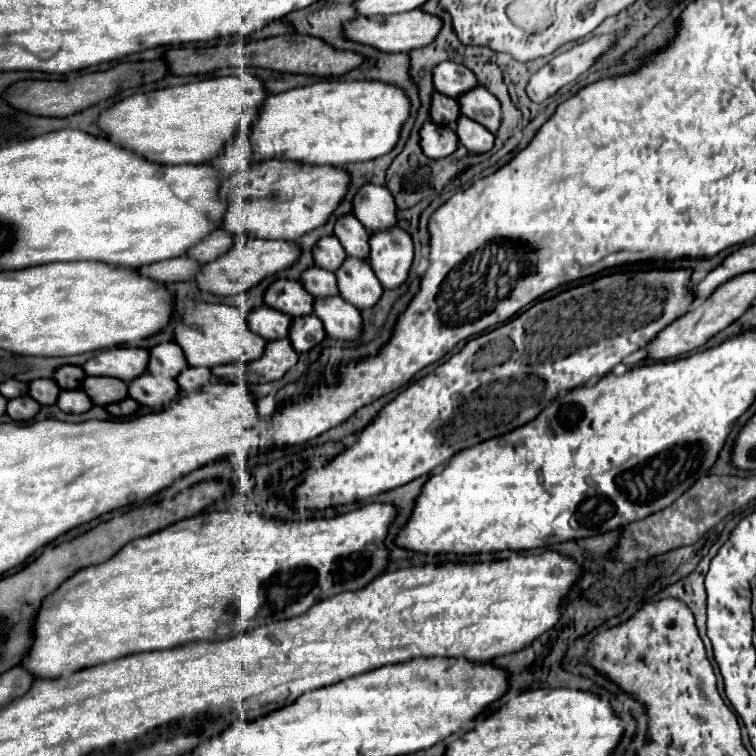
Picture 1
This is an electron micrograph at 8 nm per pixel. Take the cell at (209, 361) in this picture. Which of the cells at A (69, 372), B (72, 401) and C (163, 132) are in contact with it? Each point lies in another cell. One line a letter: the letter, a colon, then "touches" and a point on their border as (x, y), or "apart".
A: apart
B: apart
C: apart

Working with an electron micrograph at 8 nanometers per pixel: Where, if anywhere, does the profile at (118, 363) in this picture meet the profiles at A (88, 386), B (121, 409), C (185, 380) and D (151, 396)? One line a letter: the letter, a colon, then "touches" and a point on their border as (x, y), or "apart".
A: touches (108, 376)
B: apart
C: apart
D: touches (137, 377)

